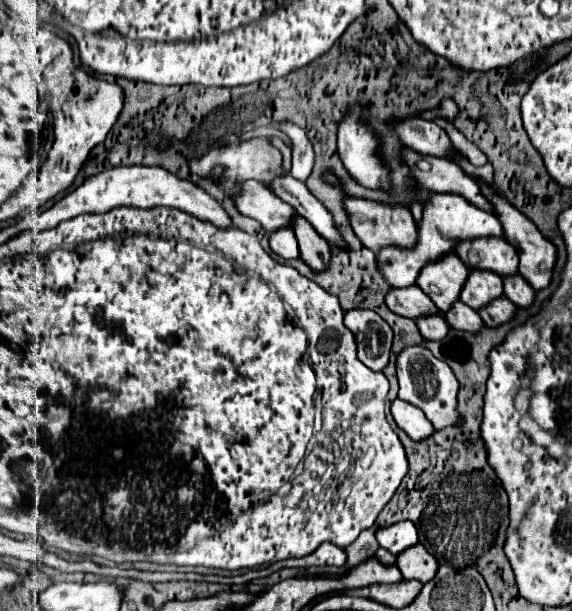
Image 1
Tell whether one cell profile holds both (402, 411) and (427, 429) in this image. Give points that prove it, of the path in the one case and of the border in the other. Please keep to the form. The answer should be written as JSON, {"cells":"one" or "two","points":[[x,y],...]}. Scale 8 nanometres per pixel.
{"cells":"one","points":[[415,421]]}

